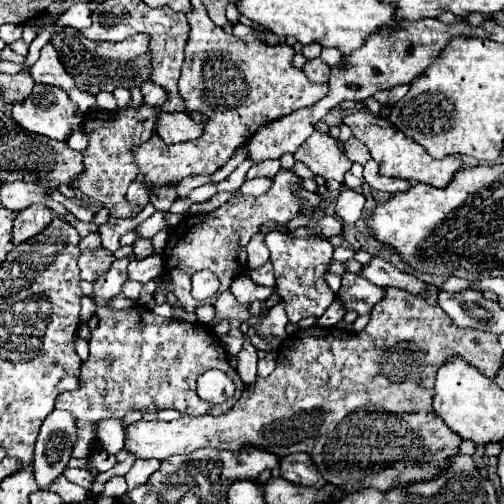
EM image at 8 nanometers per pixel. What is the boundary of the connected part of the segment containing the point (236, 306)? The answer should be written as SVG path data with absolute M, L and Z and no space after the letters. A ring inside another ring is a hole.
M224 291L214 303L214 319L210 321L210 325L216 327L220 321L232 321L232 319L248 321L250 317L248 309L250 305L240 305L230 291Z

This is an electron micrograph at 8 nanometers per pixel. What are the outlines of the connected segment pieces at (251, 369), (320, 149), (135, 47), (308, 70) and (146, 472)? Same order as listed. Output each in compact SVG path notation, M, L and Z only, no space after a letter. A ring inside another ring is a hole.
M244 337L246 343L244 343L244 349L238 353L238 375L240 379L244 381L244 385L254 385L256 377L258 377L258 371L256 371L256 349L252 347L250 339Z
M318 131L304 141L294 157L302 161L314 175L336 179L338 183L344 183L344 175L352 167L352 161L338 149L338 141Z
M76 29L62 31L56 37L52 37L52 45L60 55L60 61L64 69L74 79L76 87L80 91L88 91L92 95L100 91L114 91L116 87L138 87L144 81L150 79L150 49L148 49L148 37L146 35L134 35L120 43L94 43L86 37L82 37Z
M320 57L312 59L312 61L306 61L304 67L302 67L302 71L314 83L328 83L328 79L330 79L330 67Z
M137 459L132 465L132 469L126 473L126 483L128 487L140 487L148 481L148 477L160 467L160 460L157 459Z

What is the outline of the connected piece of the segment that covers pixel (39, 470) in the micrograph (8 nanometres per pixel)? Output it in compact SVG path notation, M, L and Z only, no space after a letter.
M54 409L42 425L34 453L34 477L40 489L48 491L48 485L64 473L72 457L74 441L76 421L72 413Z

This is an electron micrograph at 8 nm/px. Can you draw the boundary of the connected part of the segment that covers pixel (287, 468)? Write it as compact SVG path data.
M306 453L282 457L280 477L290 483L308 485L308 487L316 487L316 489L322 489L326 485L326 481L322 479L322 475L318 473L318 469L314 467L314 463L310 461L310 457Z

